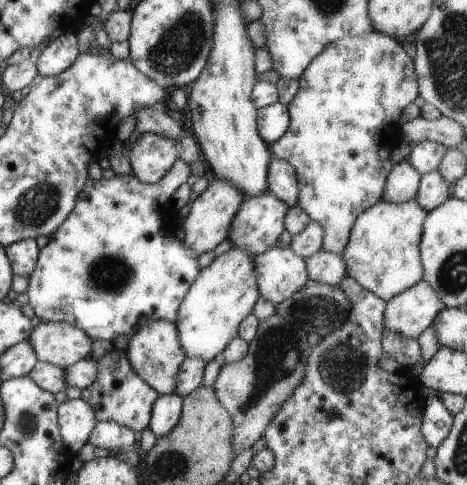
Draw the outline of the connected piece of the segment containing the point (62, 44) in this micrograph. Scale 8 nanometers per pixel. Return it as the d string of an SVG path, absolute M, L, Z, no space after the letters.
M63 32L41 51L36 62L38 74L42 76L57 75L71 67L77 57L79 57L79 51L77 50L76 32Z

